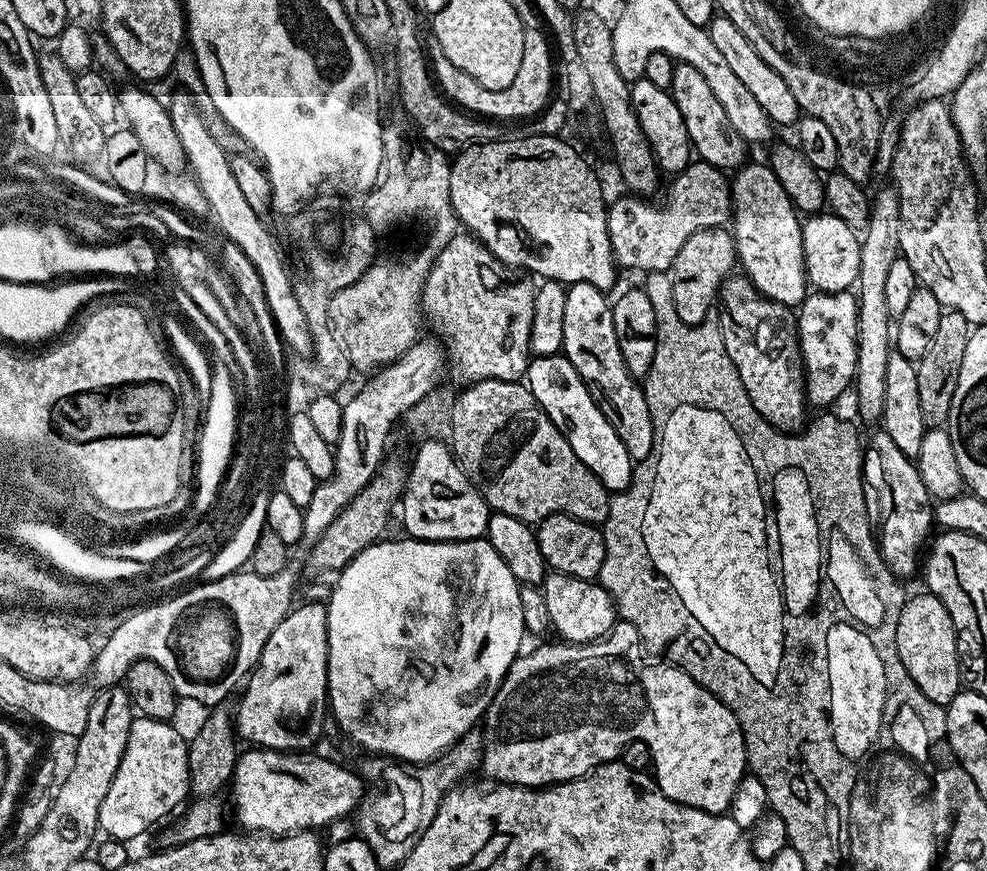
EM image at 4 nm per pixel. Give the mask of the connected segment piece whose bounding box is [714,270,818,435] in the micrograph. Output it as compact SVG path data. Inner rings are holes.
M731 271L726 279L727 286L720 288L714 303L722 334L722 346L726 346L726 350L746 386L748 397L753 400L754 406L763 414L766 422L787 435L798 435L815 422L818 408L812 404L805 392L806 362L804 362L800 346L797 309L784 304L777 296L765 291L756 283L755 279L748 278L744 284L743 278L745 279L739 271Z

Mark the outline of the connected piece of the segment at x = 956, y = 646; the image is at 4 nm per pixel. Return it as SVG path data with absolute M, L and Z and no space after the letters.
M920 590L907 597L897 626L897 650L914 682L922 686L926 698L941 706L950 706L964 684L964 671L960 669L960 632L944 597L939 591L928 591Z

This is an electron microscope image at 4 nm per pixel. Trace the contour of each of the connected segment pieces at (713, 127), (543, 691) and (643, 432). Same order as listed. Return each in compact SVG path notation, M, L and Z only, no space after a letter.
M677 63L670 91L686 122L688 141L692 143L695 155L701 161L721 170L739 169L746 160L746 141L740 137L738 130L734 130L734 126L730 126L730 118L726 118L726 110L722 110L722 102L714 98L714 90L710 90L706 78L702 78L702 74L694 70L694 66Z
M621 619L616 631L607 640L598 644L573 646L563 642L555 643L540 644L537 648L526 649L527 647L525 647L523 650L517 650L514 658L510 658L498 686L490 694L484 711L478 717L483 736L483 770L501 776L498 777L501 781L511 785L527 785L529 788L535 789L552 788L556 784L565 784L585 776L604 763L623 760L627 757L630 746L636 744L638 740L648 740L652 743L652 749L656 755L655 763L658 768L660 764L659 779L663 780L665 786L673 794L682 797L684 800L715 802L720 806L727 805L730 792L734 790L734 784L738 782L738 776L746 766L747 750L742 726L738 722L734 710L730 710L730 706L725 700L718 698L718 694L714 694L714 690L710 690L710 686L698 682L698 678L692 678L688 672L678 670L676 665L671 664L669 660L659 658L648 660L649 653L646 651L644 635L633 623L627 620Z
M586 282L571 283L567 290L563 320L563 346L582 382L594 394L600 408L608 415L618 438L633 461L649 457L654 450L654 425L646 404L643 387L636 385L626 371L611 322L611 303Z

